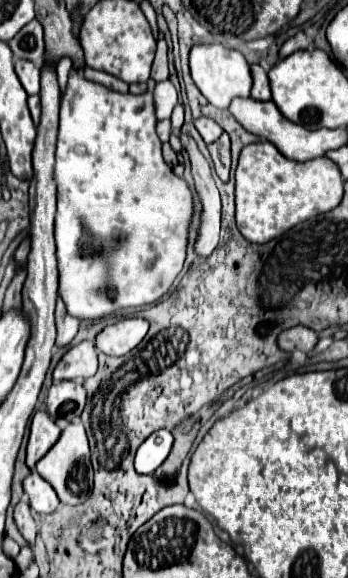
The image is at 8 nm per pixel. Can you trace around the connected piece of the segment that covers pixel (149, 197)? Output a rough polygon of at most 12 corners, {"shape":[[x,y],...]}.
{"shape":[[70,73],[56,143],[60,295],[156,303],[192,193],[152,87]]}

